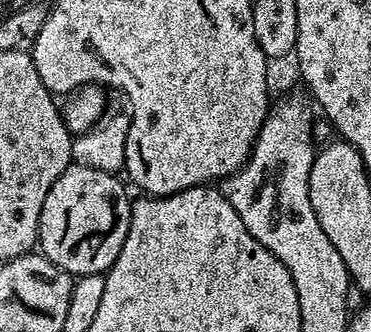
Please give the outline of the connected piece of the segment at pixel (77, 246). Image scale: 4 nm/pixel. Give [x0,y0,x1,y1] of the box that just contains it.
[38,165,132,277]

